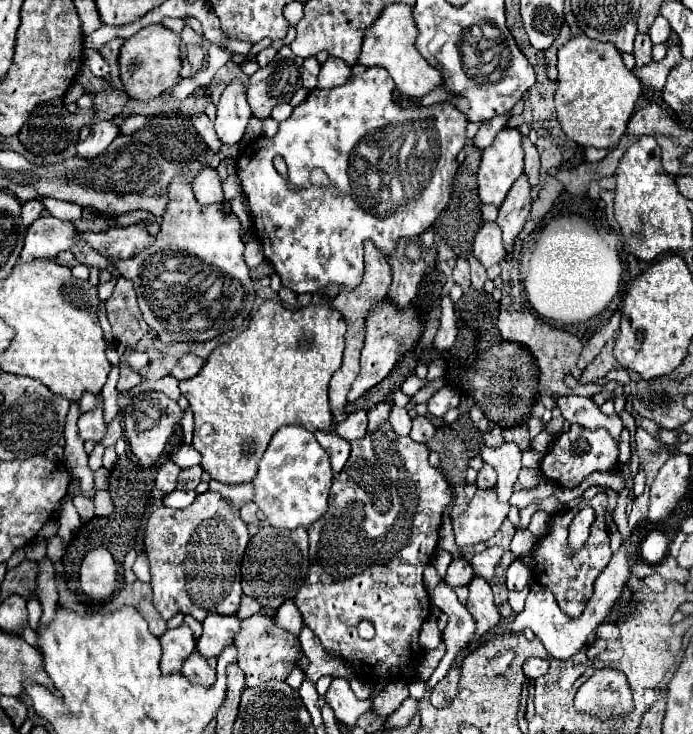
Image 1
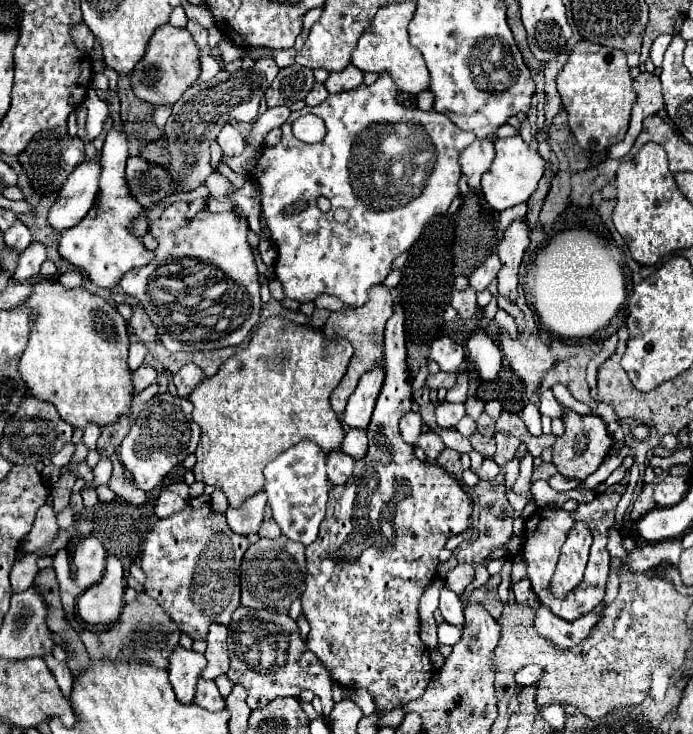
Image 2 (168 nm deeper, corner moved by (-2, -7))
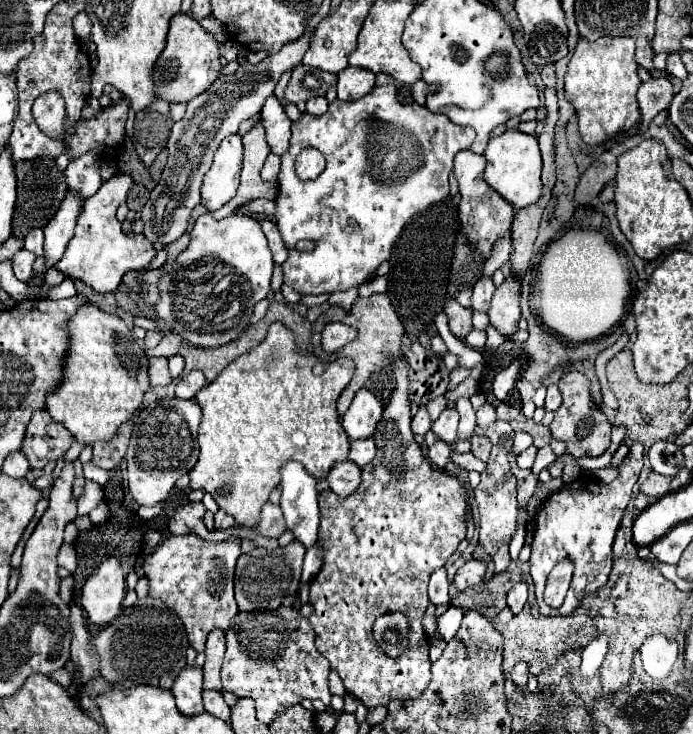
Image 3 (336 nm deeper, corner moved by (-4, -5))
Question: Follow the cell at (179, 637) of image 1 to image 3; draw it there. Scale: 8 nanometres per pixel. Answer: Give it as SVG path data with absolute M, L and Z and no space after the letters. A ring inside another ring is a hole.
M185 667L175 679L175 685L171 691L177 699L177 709L181 715L193 717L205 711L203 701L201 701L201 693L203 693L203 671L201 669Z

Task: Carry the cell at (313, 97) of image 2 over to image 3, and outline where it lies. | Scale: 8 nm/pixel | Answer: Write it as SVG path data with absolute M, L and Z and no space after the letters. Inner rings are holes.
M313 97L313 99L307 101L307 113L315 115L315 117L323 115L327 111L327 107L329 107L329 103L327 103L325 97Z

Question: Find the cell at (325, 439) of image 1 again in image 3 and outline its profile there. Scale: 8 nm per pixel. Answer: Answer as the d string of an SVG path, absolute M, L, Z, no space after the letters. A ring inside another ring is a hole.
M343 461L329 471L327 483L329 483L329 489L339 497L349 497L357 491L361 483L361 469L351 461Z

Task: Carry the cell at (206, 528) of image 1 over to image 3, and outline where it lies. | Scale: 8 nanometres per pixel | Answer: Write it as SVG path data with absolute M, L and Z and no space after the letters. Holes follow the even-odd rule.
M193 533L169 535L151 555L145 557L143 575L149 579L149 597L161 599L173 609L187 631L191 647L201 653L209 631L229 631L231 619L239 613L233 597L233 573L235 561L241 555L239 539L231 537L221 543L205 541Z

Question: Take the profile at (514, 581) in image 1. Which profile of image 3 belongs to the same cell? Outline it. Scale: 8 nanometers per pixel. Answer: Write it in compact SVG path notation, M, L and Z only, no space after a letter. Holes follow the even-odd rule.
M525 583L513 585L507 595L507 607L517 615L525 603L527 603L527 585Z

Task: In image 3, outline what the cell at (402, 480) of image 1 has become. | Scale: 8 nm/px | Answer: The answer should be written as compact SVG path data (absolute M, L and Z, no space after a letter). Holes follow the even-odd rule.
M405 359L393 365L395 371L395 391L385 405L381 423L373 435L377 445L375 459L361 469L363 479L357 493L343 499L335 495L331 489L319 495L321 507L321 523L319 523L319 543L323 547L323 565L317 577L311 581L309 603L315 607L309 617L315 629L315 645L323 657L329 659L331 667L341 675L347 693L355 695L363 701L365 707L373 709L377 705L387 705L391 699L415 699L429 685L429 637L425 637L421 619L429 605L427 583L429 575L443 567L445 561L457 551L459 543L465 539L465 515L467 515L467 499L463 483L437 471L423 457L421 447L413 439L411 431L411 415L409 415L409 365ZM401 611L409 617L409 649L397 657L389 659L377 647L371 637L371 625L379 615Z

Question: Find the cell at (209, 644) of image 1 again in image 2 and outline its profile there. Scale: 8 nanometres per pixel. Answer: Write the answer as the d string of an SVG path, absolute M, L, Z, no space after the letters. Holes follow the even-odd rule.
M211 625L207 635L207 665L203 669L205 679L215 679L221 673L227 673L229 669L229 651L227 651L227 633L229 629L225 625Z

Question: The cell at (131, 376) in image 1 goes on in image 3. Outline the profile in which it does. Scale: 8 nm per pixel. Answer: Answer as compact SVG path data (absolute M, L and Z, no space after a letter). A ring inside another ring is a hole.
M151 357L149 377L151 377L151 387L173 383L173 377L171 377L171 373L167 369L167 359L165 357Z

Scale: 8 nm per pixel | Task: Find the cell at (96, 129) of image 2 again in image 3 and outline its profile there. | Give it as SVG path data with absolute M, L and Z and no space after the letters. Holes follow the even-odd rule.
M85 153L83 157L69 163L65 169L65 181L69 191L77 191L83 199L97 193L103 179L99 175L99 161L97 153Z

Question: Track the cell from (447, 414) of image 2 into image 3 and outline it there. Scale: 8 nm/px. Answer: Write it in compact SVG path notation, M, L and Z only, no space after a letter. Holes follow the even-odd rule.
M445 409L441 413L441 417L433 423L431 431L435 433L437 439L445 441L445 443L455 443L457 441L457 423L459 423L459 413L455 409Z

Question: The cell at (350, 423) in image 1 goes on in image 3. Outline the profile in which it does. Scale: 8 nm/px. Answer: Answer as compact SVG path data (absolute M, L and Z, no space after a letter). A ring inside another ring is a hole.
M363 439L363 441L351 441L351 451L349 451L349 461L353 461L357 467L367 465L375 457L375 441L373 439Z

